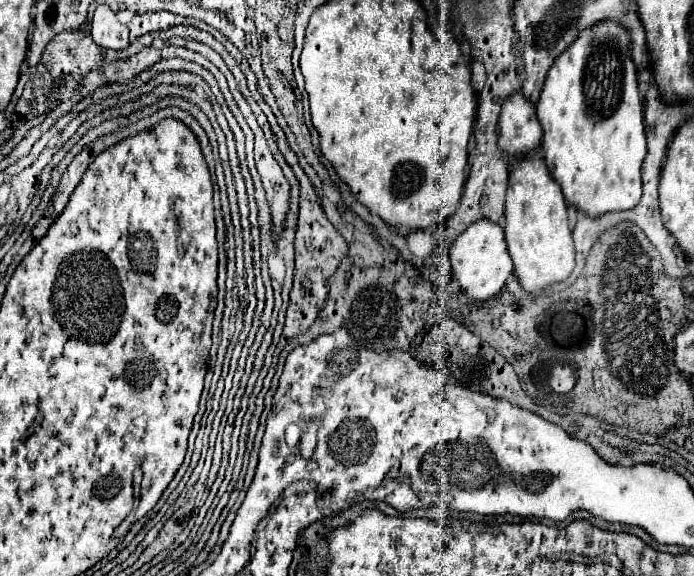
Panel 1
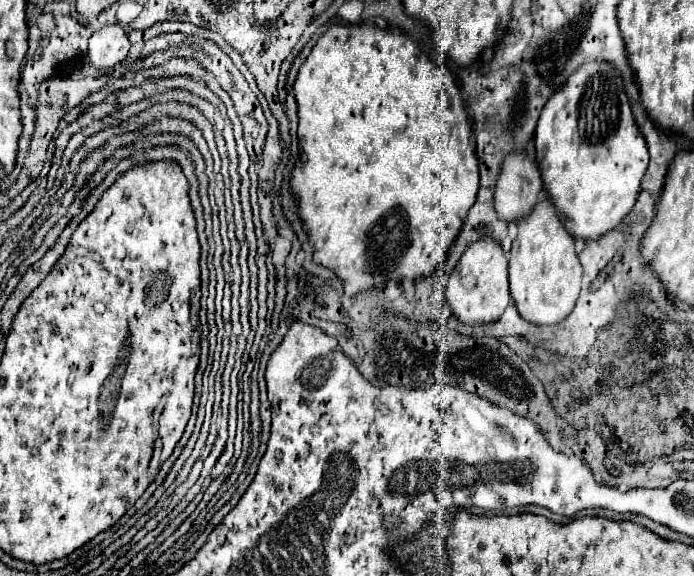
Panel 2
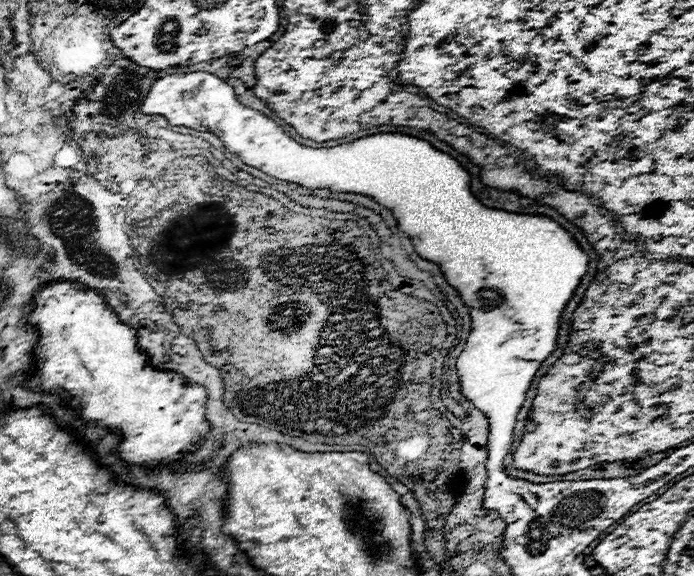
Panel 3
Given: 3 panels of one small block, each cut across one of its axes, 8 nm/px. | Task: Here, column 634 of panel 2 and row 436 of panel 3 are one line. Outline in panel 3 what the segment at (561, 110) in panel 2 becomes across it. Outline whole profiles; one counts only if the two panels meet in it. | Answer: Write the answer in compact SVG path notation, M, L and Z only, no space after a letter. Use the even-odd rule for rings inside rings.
M56 282L38 294L28 322L40 334L36 348L38 370L30 378L30 386L34 390L62 388L62 394L72 402L72 406L82 410L86 420L122 432L118 452L126 462L146 466L174 462L208 432L208 422L204 418L204 388L186 386L180 376L150 368L146 364L146 356L136 350L136 332L118 322L116 314L106 308L102 296L96 290L82 292L78 284Z

